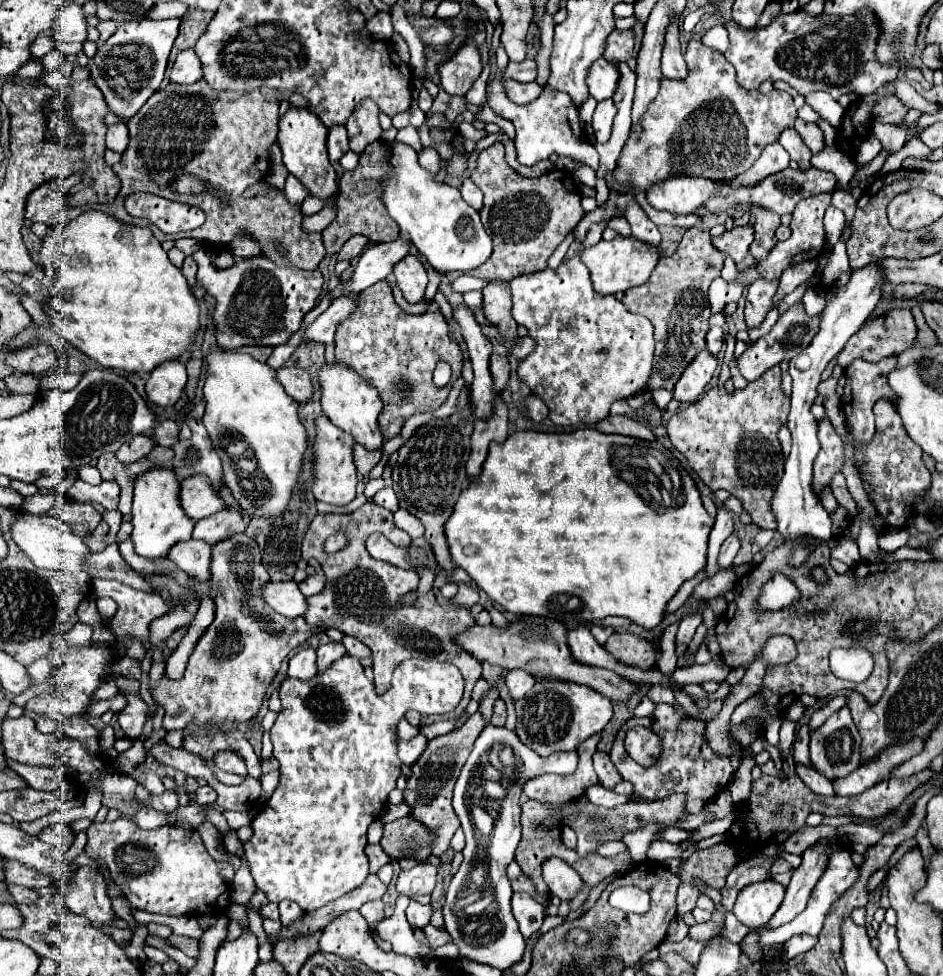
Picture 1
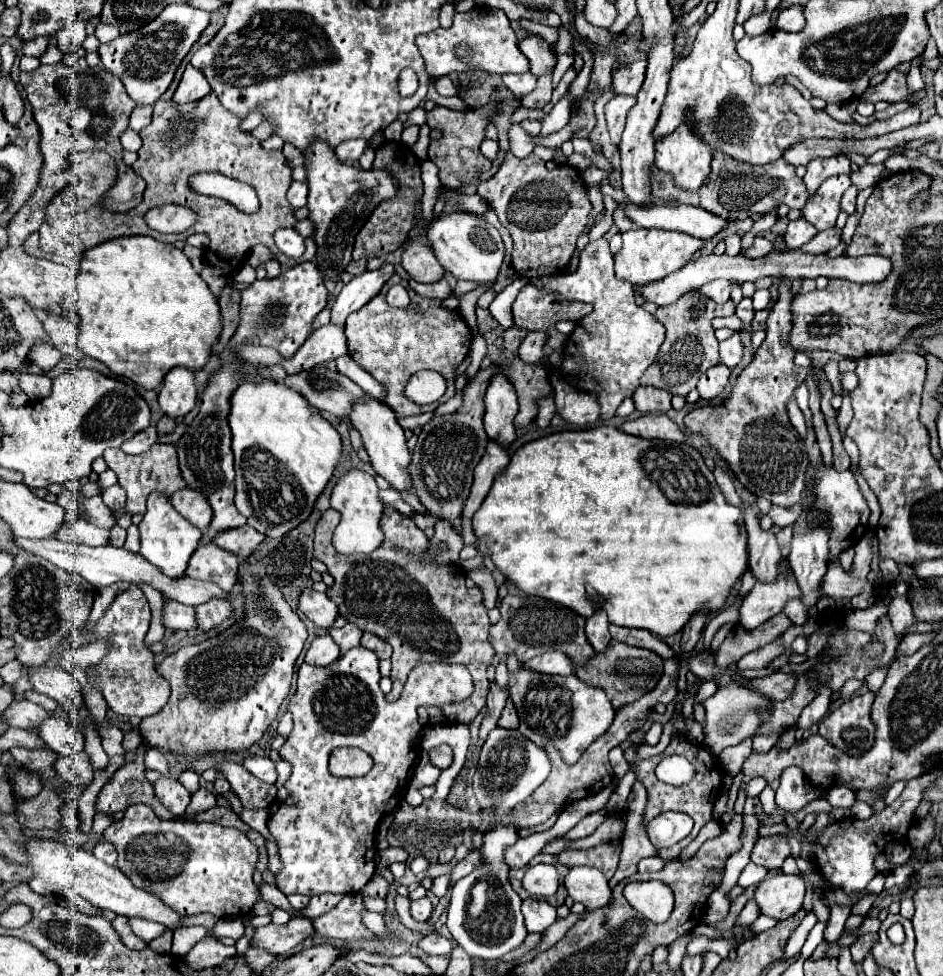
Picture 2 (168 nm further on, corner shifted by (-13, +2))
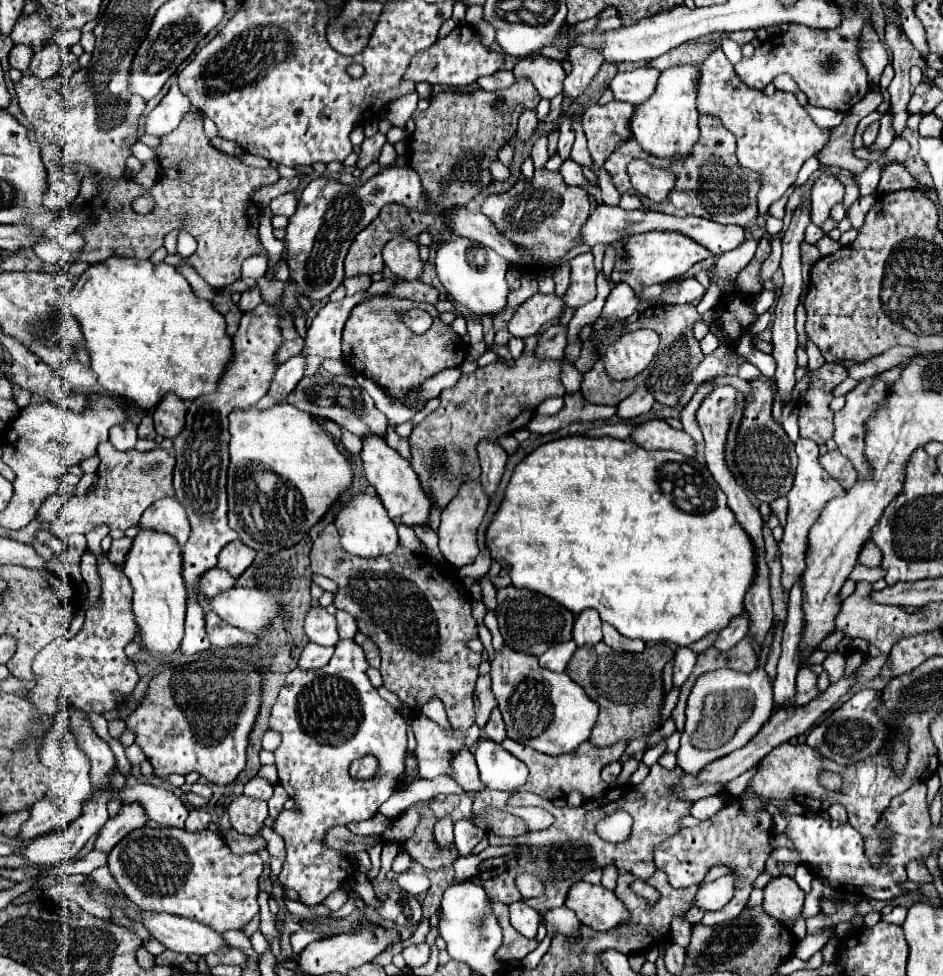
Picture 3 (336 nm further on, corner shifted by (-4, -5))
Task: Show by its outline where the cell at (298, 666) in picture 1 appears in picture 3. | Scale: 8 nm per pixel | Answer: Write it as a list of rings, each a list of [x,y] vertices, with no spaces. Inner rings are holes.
[[[308,642],[302,650],[302,656],[300,656],[300,662],[298,666],[304,668],[304,670],[310,670],[310,668],[324,668],[330,658],[334,654],[334,648],[326,648],[326,646],[320,646],[320,644],[314,644],[314,642]]]

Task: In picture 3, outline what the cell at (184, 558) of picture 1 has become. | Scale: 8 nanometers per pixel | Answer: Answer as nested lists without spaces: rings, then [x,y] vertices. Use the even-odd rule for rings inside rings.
[[[212,568],[208,572],[204,572],[204,576],[200,576],[200,582],[198,582],[198,588],[204,596],[212,598],[224,590],[230,590],[234,586],[234,578],[228,574],[228,570],[222,570],[222,568]]]

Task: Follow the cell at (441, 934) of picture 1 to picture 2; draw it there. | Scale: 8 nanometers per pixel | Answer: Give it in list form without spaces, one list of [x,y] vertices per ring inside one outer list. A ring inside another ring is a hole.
[[[427,935],[417,945],[427,955],[445,955],[445,953],[451,953],[451,941],[445,939],[443,935]]]

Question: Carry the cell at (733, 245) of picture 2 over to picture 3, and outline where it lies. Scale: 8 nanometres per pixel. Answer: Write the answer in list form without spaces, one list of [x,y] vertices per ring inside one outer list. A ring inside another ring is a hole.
[[[713,281],[708,288],[708,291],[704,295],[704,298],[698,303],[696,309],[700,314],[705,313],[706,311],[712,309],[722,297],[722,293],[720,292],[717,284]]]

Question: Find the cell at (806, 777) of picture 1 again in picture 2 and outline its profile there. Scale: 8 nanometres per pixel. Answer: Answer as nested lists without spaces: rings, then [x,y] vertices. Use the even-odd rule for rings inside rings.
[[[833,787],[833,789],[829,791],[829,795],[827,795],[827,801],[829,801],[833,807],[845,807],[845,809],[849,809],[849,807],[857,801],[857,797],[855,797],[855,793],[853,793],[851,789],[847,789],[847,787]]]

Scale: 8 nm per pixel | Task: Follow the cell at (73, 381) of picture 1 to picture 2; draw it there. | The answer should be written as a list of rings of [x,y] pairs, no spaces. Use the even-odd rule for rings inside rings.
[[[13,373],[19,381],[19,387],[21,391],[29,397],[31,403],[35,401],[41,401],[49,395],[51,391],[51,379],[47,375],[41,375],[41,373]]]

